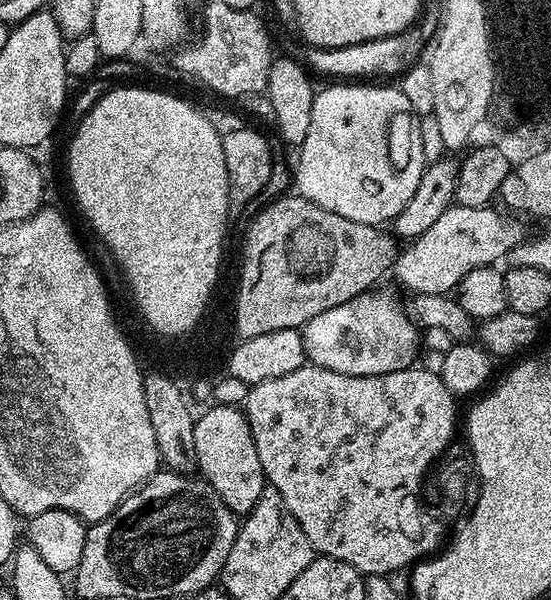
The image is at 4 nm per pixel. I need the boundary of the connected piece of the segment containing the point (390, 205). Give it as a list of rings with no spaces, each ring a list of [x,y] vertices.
[[[335,82],[332,83],[335,84],[332,88],[322,89],[320,87],[316,91],[313,114],[309,118],[309,134],[305,134],[305,142],[298,145],[299,161],[294,161],[293,164],[293,184],[298,195],[333,214],[341,214],[341,218],[349,218],[353,222],[362,224],[387,226],[394,221],[397,214],[401,214],[401,210],[405,210],[405,206],[409,206],[409,198],[413,198],[413,194],[417,190],[417,182],[421,182],[421,174],[429,160],[425,156],[425,151],[422,150],[420,121],[417,119],[416,113],[411,110],[409,98],[405,98],[405,94],[398,87],[366,88],[365,85],[359,83],[363,82]]]

